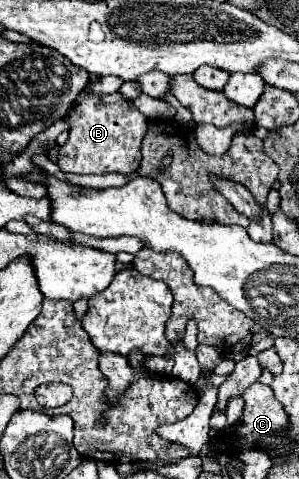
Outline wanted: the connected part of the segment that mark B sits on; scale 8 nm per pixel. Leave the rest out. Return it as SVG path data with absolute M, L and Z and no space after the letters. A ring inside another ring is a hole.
M120 91L110 95L86 93L70 109L70 137L60 147L58 167L66 173L132 173L140 165L140 145L148 119Z

